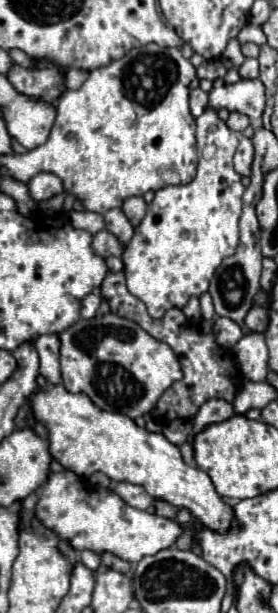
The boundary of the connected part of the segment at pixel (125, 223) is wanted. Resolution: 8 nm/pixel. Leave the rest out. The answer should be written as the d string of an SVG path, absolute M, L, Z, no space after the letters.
M113 208L113 210L105 212L105 228L109 232L113 232L115 236L119 236L119 240L123 244L127 244L131 240L133 232L135 232L133 226L131 226L131 222L127 220L127 216L123 214L121 208Z

